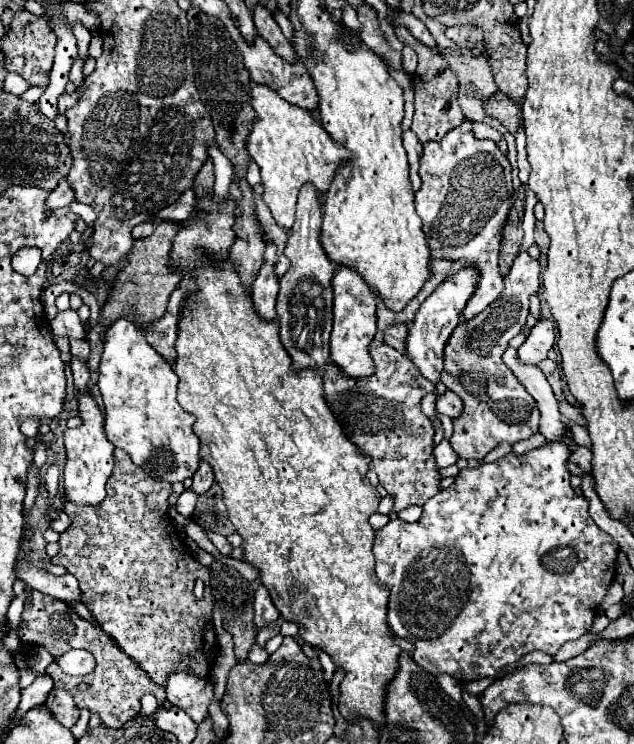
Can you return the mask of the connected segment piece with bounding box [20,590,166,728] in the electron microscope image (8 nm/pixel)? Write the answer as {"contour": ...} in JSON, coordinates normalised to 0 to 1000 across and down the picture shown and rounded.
{"contour":[[[57,793],[50,796],[50,815],[38,817],[38,825],[35,825],[32,860],[73,868],[85,884],[98,882],[110,871],[132,871],[132,874],[145,876],[145,882],[151,884],[151,898],[145,906],[139,906],[132,911],[114,911],[114,909],[95,903],[95,895],[88,890],[82,890],[73,898],[73,903],[85,911],[85,922],[91,922],[91,925],[120,927],[120,922],[126,917],[136,917],[139,919],[136,930],[110,930],[120,941],[120,949],[139,952],[142,957],[158,960],[161,973],[167,973],[174,978],[189,978],[202,965],[215,962],[221,957],[221,938],[227,933],[243,933],[252,941],[252,949],[262,941],[259,922],[249,922],[227,901],[221,901],[221,895],[211,895],[211,890],[205,890],[205,884],[199,879],[192,879],[192,874],[180,866],[180,860],[174,855],[167,855],[164,849],[148,844],[139,833],[126,831],[107,812],[91,809],[88,804],[79,804]]]}

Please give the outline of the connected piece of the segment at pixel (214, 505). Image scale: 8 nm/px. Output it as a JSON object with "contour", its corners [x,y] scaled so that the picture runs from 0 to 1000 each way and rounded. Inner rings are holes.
{"contour":[[[338,648],[334,656],[319,664],[309,675],[309,683],[303,688],[303,699],[319,707],[322,712],[350,718],[350,720],[363,720],[369,718],[369,707],[360,696],[360,685],[353,680],[353,667],[350,667],[350,656]]]}

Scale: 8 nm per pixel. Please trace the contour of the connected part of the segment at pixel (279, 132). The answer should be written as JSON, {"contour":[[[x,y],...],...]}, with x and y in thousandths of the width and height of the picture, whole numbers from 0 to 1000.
{"contour":[[[397,110],[394,129],[407,159],[397,164],[397,175],[388,185],[388,199],[397,215],[410,223],[416,253],[413,266],[429,282],[438,304],[454,312],[467,296],[467,266],[476,247],[492,245],[505,261],[514,258],[533,218],[546,212],[546,202],[508,172],[489,148],[457,140],[426,116]]]}

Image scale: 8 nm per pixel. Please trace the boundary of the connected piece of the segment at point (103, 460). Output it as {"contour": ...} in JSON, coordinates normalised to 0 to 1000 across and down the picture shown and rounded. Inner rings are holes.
{"contour":[[[123,478],[110,487],[114,503],[117,503],[117,519],[123,524],[123,554],[129,562],[129,573],[117,578],[101,581],[101,597],[104,597],[104,626],[101,626],[101,669],[117,677],[155,677],[167,667],[167,645],[177,637],[180,626],[180,597],[167,589],[164,581],[164,556],[158,546],[151,543],[148,530],[142,530],[142,497],[139,487],[126,484]]]}

